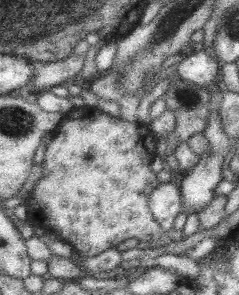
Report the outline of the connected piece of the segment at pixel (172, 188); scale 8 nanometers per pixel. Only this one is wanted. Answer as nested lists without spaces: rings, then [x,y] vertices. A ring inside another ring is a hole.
[[[173,182],[159,183],[147,196],[147,207],[161,230],[171,230],[175,216],[182,212],[182,198],[179,187]]]

